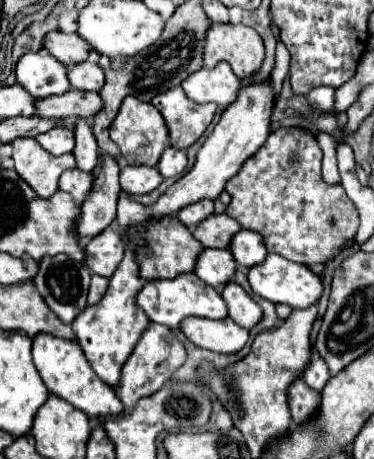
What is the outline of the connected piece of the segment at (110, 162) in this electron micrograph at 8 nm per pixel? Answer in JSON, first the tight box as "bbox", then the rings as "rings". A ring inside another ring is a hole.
{"bbox":[77,152,121,238],"rings":[[[99,152],[99,156],[103,162],[95,178],[95,188],[81,206],[81,218],[77,226],[81,238],[97,236],[115,220],[117,214],[117,200],[121,194],[119,186],[121,166],[113,156],[107,156],[103,152]]]}

